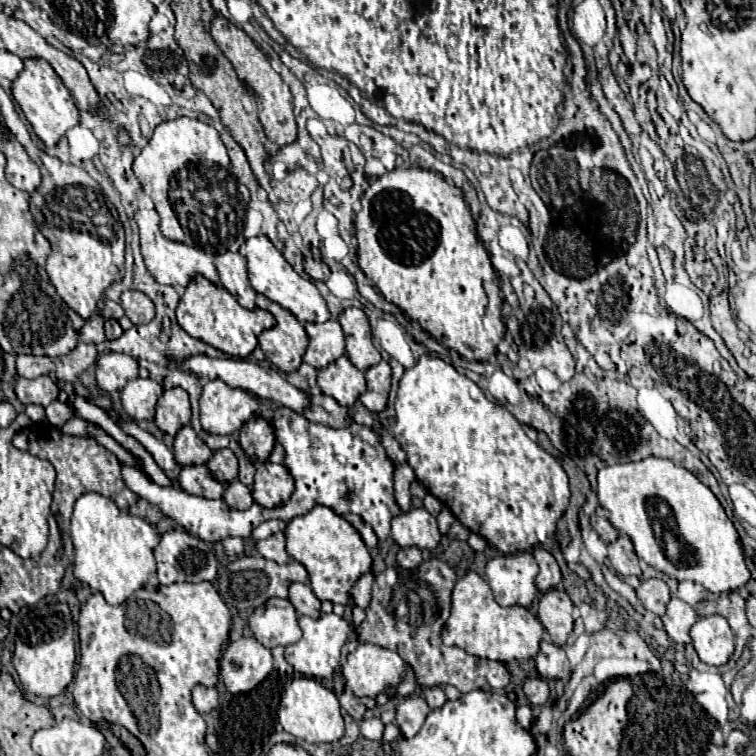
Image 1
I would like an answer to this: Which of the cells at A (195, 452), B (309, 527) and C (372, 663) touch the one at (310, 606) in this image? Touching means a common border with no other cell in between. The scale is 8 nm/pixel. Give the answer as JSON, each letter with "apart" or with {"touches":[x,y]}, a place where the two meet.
{"A":"apart","B":{"touches":[313,592]},"C":"apart"}

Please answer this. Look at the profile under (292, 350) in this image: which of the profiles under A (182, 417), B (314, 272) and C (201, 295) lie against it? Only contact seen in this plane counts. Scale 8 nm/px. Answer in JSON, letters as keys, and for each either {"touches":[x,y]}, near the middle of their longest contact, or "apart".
{"A":"apart","B":"apart","C":{"touches":[265,328]}}

